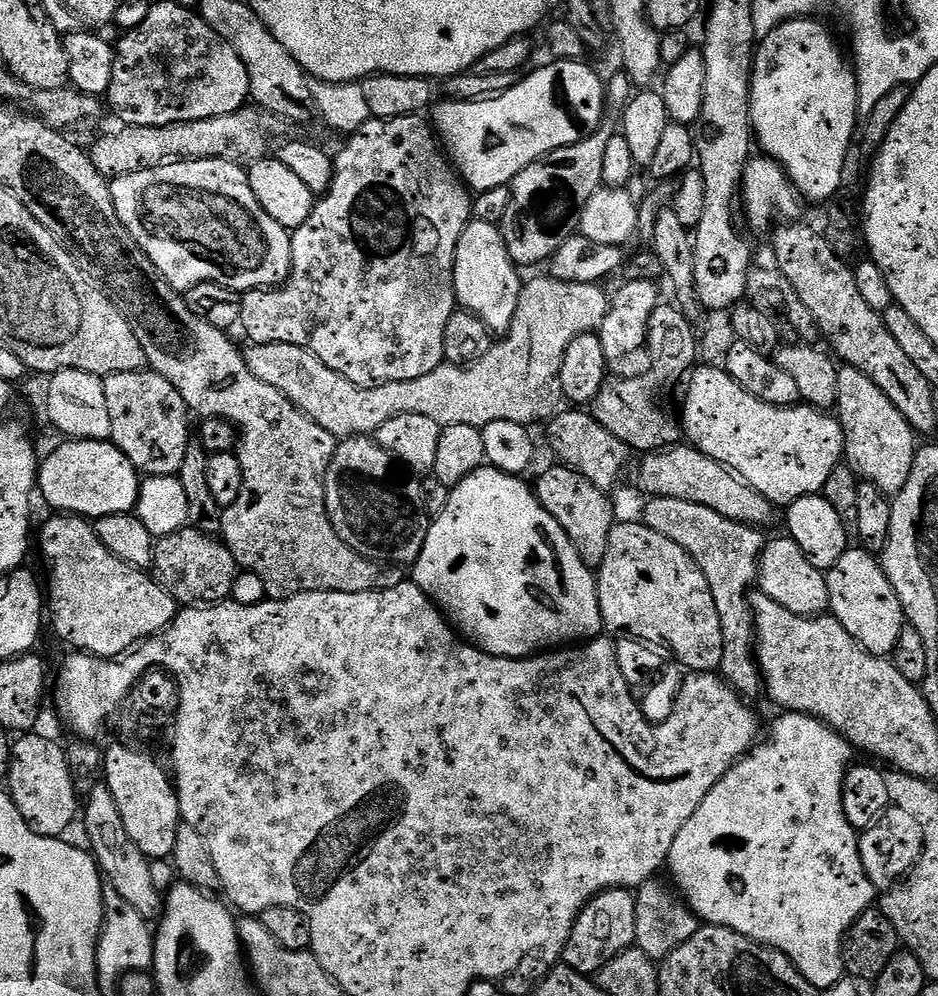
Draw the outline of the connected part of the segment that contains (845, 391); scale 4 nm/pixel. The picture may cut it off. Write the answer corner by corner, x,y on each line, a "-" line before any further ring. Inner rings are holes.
844,366
838,371
836,408
840,426
844,429
843,455
852,471
881,493
900,492
902,486
906,486
906,478
910,478
910,470
916,461
918,436
906,418
902,418
898,406
894,406
894,402
890,402
890,398
870,382
870,378
856,368

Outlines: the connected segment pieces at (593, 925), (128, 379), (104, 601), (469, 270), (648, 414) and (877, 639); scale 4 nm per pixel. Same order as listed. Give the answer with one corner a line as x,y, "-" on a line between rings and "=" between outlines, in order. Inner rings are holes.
608,888
598,893
580,911
564,947
563,963
575,972
595,974
605,968
614,957
636,943
636,898
629,889
=
151,370
138,372
119,372
113,376
103,377
106,390
106,406
110,406
111,443
126,454
126,458
145,477
174,476
182,466
183,459
190,447
188,441
188,416
190,409
185,404
182,394
161,374
=
52,514
40,528
40,548
48,563
46,592
50,597
50,624
69,644
69,649
87,652
90,656
119,658
169,628
176,617
178,605
175,598
147,571
130,566
110,554
108,547
98,538
95,527
85,517
=
475,218
468,221
462,238
458,238
454,258
454,290
457,305
463,311
473,312
483,320
488,331
506,334
518,310
518,298
522,287
521,269
510,258
503,231
490,222
=
648,324
648,331
647,347
652,347
653,354
660,356
653,362
652,369
645,376
632,376
629,380
609,379
590,405
593,418
603,428
610,430
614,438
622,438
629,450
639,454
663,452
681,443
681,421
660,409
660,391
667,380
676,380
684,371
687,373
697,363
696,356
698,360
698,344
696,348
696,336
691,327
681,324
=
849,547
834,567
827,569
830,612
867,652
888,658
895,652
898,638
906,626
904,607
888,581
883,563
877,557
875,560
867,547
859,547

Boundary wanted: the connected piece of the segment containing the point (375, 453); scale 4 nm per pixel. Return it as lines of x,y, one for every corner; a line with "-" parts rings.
349,436
341,439
334,450
334,458
328,467
324,483
324,501
328,507
328,517
334,530
358,554
384,566
415,565
424,553
426,534
430,527
426,488
421,477
413,474
377,444
372,436

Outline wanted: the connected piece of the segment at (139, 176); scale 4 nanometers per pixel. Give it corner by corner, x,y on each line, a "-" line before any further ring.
183,160
177,164
167,164
134,174
115,177
111,181
110,187
114,210
118,214
122,226
126,226
126,230
132,235
134,242
138,242
138,246
148,255
150,262
154,262
161,278
175,292
187,294
189,290
199,284
217,284
243,294
251,292
253,289
271,289
273,286
279,286
288,279
288,275
292,272
292,238
289,229
284,228
278,222
274,222
274,218
270,218
270,214
266,214
266,210
262,210
258,198
254,198
254,190
250,190
247,171
239,164
225,160

